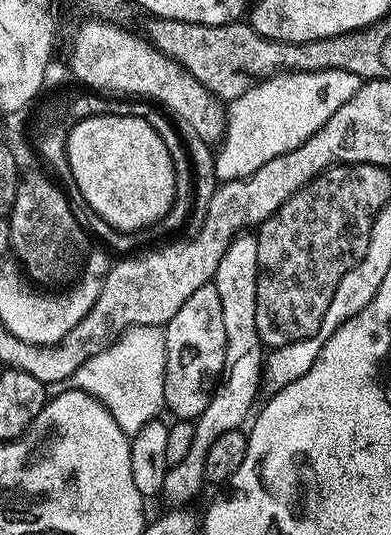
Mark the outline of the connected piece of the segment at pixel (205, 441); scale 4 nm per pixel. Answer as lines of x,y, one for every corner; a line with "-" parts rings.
242,232
231,239
220,266
214,273
214,287
220,296
220,312
224,316
224,336
226,337
226,369
214,389
208,408
194,422
192,449
180,464
171,466
164,482
164,498
170,504
190,504
201,492
206,482
204,456
216,441
216,436
239,429
246,417
251,417
255,409
254,401
260,398
262,388
262,367
264,347
256,332
256,284
258,283
258,261
256,248
258,239
253,233

